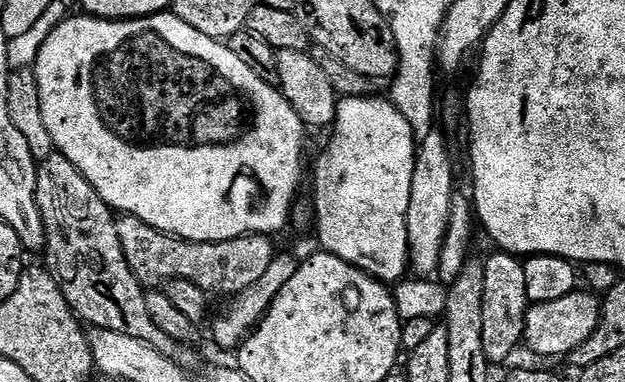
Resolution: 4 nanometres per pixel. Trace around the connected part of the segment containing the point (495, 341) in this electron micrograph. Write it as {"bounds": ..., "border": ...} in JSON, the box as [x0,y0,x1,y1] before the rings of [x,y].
{"bounds":[481,252,529,363],"border":[[[494,252],[486,255],[485,268],[485,300],[481,304],[481,344],[485,344],[485,356],[488,363],[503,362],[523,342],[523,329],[529,309],[526,294],[524,263],[516,255]]]}

